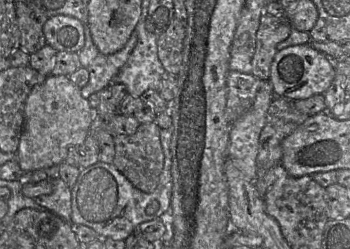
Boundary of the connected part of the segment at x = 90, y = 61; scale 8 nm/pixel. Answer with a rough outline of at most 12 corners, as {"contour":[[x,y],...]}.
{"contour":[[89,26],[78,53],[89,71],[81,94],[88,99],[113,83],[137,44],[136,28],[119,51],[104,55]]}

